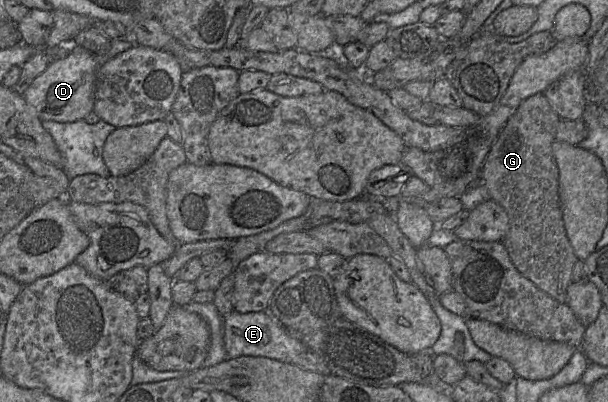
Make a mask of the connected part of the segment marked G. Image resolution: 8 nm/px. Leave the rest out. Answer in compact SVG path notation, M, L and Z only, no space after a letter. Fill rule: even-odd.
M545 93L529 97L507 121L494 142L481 170L480 181L488 188L490 198L501 205L509 217L509 230L503 244L516 269L540 290L566 304L567 290L573 282L576 257L568 240L559 197L559 170L552 152L559 116L550 106Z

